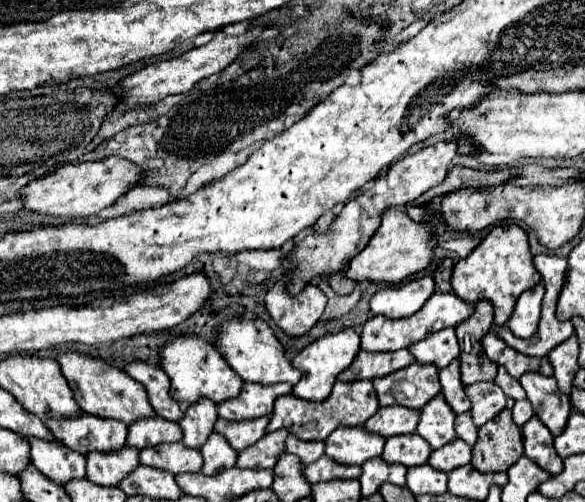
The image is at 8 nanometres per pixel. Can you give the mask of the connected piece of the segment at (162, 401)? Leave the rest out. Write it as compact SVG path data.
M136 360L136 362L126 364L124 372L146 388L150 406L154 408L158 416L172 422L178 422L178 418L182 418L178 402L172 400L170 396L170 380L160 366L150 366L146 362Z

